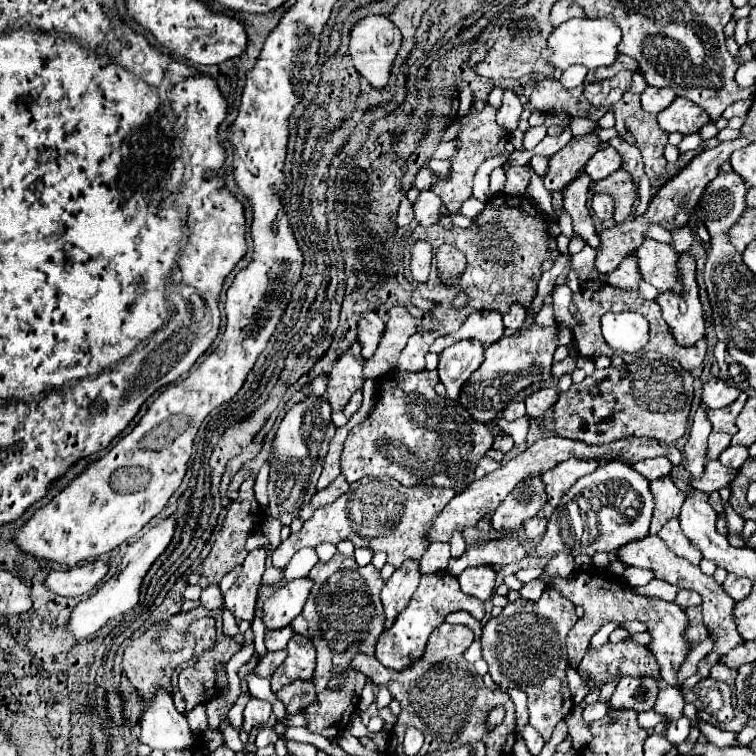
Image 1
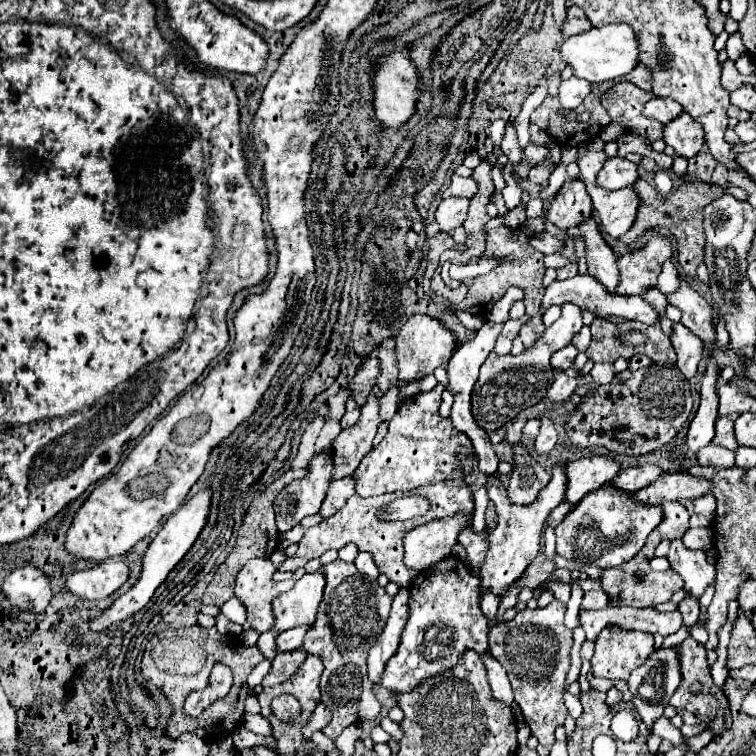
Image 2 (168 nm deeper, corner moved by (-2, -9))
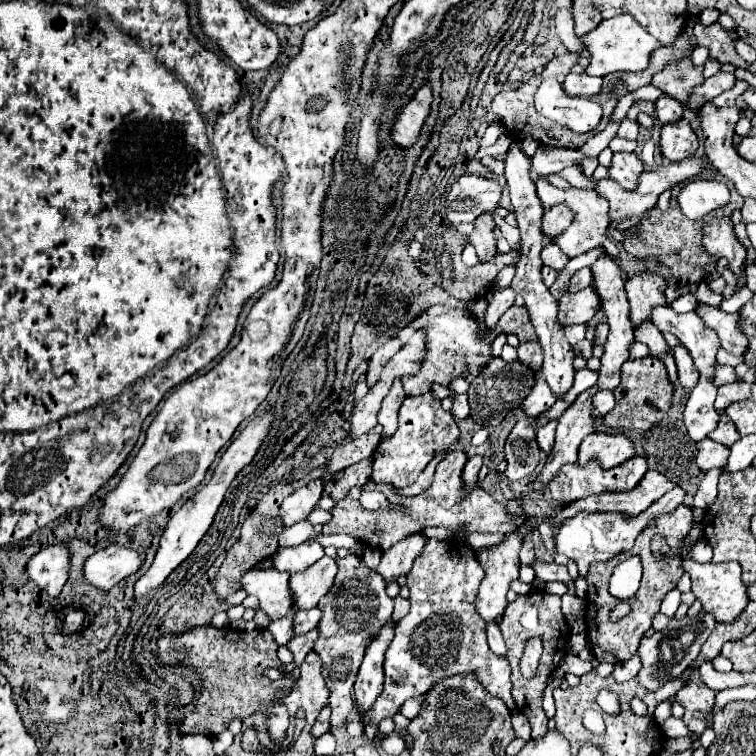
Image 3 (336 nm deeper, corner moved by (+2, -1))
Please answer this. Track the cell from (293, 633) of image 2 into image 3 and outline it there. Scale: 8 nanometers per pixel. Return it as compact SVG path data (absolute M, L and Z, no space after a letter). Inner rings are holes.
M317 608L295 612L295 616L293 616L293 634L295 636L301 636L301 634L313 630L317 626L319 618L321 618L321 614L319 614Z

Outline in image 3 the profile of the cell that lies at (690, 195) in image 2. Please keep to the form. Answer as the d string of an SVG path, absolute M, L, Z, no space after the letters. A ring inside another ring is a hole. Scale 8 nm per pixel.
M689 180L681 182L673 188L673 196L671 196L671 206L669 210L661 212L659 206L653 206L649 212L645 212L645 216L631 226L627 232L631 232L633 236L625 236L623 240L623 248L635 256L635 258L657 258L661 264L665 264L671 274L681 282L681 284L691 284L691 282L699 282L703 280L703 266L709 262L715 262L717 258L711 258L703 246L701 246L701 226L712 218L721 218L723 216L731 217L732 213L743 206L743 196L735 190L734 185L728 182L730 188L730 202L723 208L713 211L699 220L689 220L677 202L677 194L681 188L687 184Z

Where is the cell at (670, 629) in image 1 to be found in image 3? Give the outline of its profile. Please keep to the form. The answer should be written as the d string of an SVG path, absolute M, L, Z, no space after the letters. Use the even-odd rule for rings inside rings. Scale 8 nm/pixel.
M693 668L685 686L675 694L675 700L685 708L683 714L683 722L687 724L687 728L695 734L701 734L709 722L701 722L693 716L695 710L711 710L713 700L715 700L715 690L711 690L709 686L703 684L701 676L699 676L699 668Z

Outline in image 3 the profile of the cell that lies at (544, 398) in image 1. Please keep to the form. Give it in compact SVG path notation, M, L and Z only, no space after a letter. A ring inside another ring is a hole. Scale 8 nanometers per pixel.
M551 420L537 430L537 442L539 442L541 450L545 450L545 452L551 452L551 446L555 442L555 426L557 426L557 422Z

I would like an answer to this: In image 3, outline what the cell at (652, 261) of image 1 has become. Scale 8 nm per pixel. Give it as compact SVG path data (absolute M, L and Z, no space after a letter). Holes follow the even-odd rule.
M699 304L695 308L695 312L705 322L707 328L717 332L723 350L727 350L731 354L739 354L739 356L743 354L743 350L747 348L747 338L737 328L737 314L727 314L723 310L719 310L715 306L707 306L707 304Z

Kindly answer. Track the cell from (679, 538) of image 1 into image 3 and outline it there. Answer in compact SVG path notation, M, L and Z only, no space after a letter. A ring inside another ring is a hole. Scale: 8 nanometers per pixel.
M683 556L681 566L691 576L691 592L695 594L697 600L701 600L705 612L713 614L719 622L733 622L739 616L739 612L743 612L749 598L745 594L747 586L741 580L741 566L737 562L723 562L723 564L705 562L705 564L699 564L693 558Z

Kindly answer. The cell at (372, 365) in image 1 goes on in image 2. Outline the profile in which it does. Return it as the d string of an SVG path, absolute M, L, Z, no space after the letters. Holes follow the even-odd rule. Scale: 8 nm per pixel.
M415 314L409 318L409 322L395 336L395 342L397 342L399 378L403 382L413 382L413 380L417 382L417 380L423 380L425 376L433 374L433 370L437 366L443 366L451 360L451 356L457 348L457 338L449 328L445 328L437 318L421 316L421 314Z

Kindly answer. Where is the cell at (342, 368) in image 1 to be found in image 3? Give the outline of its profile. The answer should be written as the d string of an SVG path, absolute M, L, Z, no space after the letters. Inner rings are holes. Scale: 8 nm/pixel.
M391 338L387 340L369 360L369 368L367 368L367 384L373 386L373 382L379 378L379 372L383 368L383 364L401 348L401 342L397 338Z

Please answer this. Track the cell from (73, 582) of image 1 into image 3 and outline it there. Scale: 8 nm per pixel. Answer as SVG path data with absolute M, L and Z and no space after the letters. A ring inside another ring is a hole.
M111 544L91 554L83 564L83 578L91 586L109 592L115 584L137 572L141 558L135 550Z

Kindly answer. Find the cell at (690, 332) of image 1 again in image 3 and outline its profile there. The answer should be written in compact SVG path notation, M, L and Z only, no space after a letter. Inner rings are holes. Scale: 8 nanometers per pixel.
M681 344L673 348L673 356L675 356L675 362L677 362L677 370L679 370L679 382L681 382L685 388L691 390L691 388L695 386L697 378L699 378L697 370L695 370L695 366L693 366L693 362L691 362L691 356L687 354L685 346L681 346Z

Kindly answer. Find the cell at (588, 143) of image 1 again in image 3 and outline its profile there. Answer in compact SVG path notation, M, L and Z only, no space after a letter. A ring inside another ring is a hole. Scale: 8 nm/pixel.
M559 204L555 208L549 208L545 214L543 214L543 234L547 236L555 236L559 232L563 232L569 224L573 222L573 214L569 210L569 206L565 204Z

